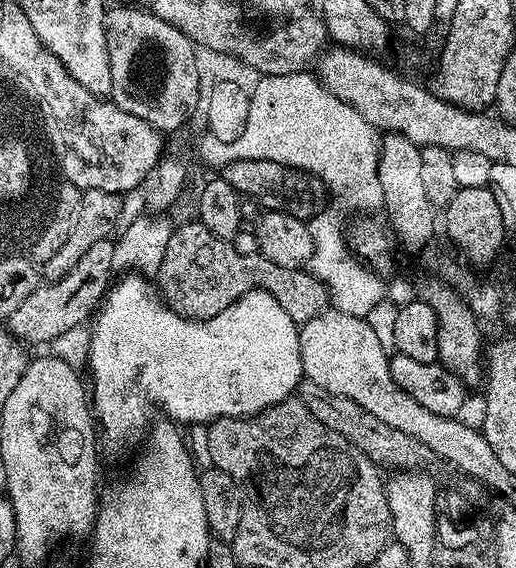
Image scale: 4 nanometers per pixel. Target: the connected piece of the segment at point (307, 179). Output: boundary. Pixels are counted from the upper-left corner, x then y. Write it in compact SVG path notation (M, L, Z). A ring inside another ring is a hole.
M235 159L222 168L222 178L233 185L233 189L244 200L260 203L263 211L280 211L304 221L320 215L328 206L327 188L316 175L298 171L295 167L281 165L277 161L264 159Z

